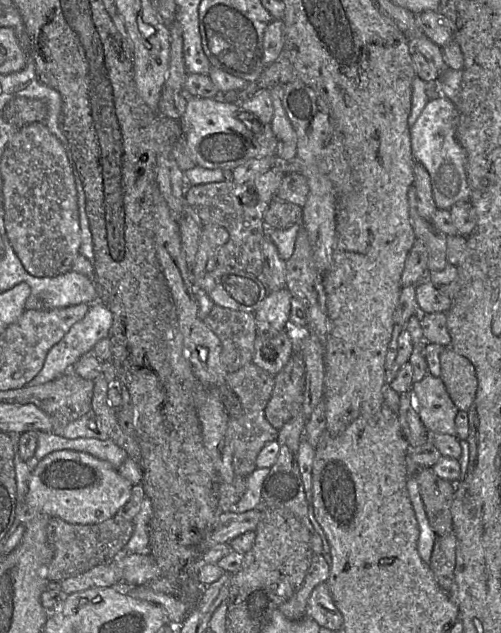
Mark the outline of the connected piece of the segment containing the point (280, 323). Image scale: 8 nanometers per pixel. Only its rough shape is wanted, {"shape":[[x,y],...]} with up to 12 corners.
{"shape":[[268,292],[254,313],[257,335],[290,328],[292,294]]}

